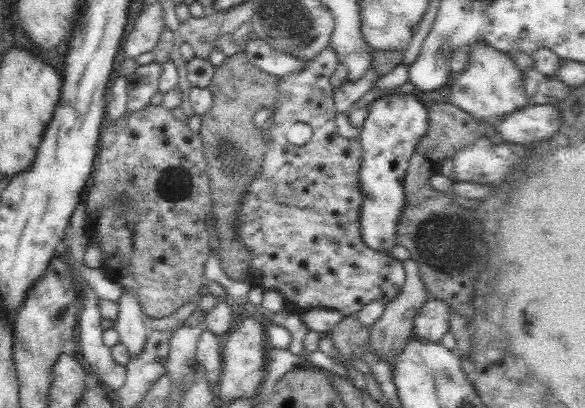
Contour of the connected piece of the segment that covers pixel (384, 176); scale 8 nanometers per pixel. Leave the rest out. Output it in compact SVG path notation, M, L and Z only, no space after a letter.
M390 93L374 99L369 104L368 117L359 134L362 146L360 186L362 207L360 207L360 228L366 245L391 255L390 250L397 243L399 216L406 205L404 180L410 159L416 145L428 133L429 114L418 95L413 93Z

